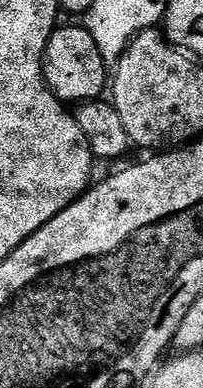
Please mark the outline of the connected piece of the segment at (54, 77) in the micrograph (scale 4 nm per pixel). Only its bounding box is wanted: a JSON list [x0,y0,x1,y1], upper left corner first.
[43,25,109,104]

